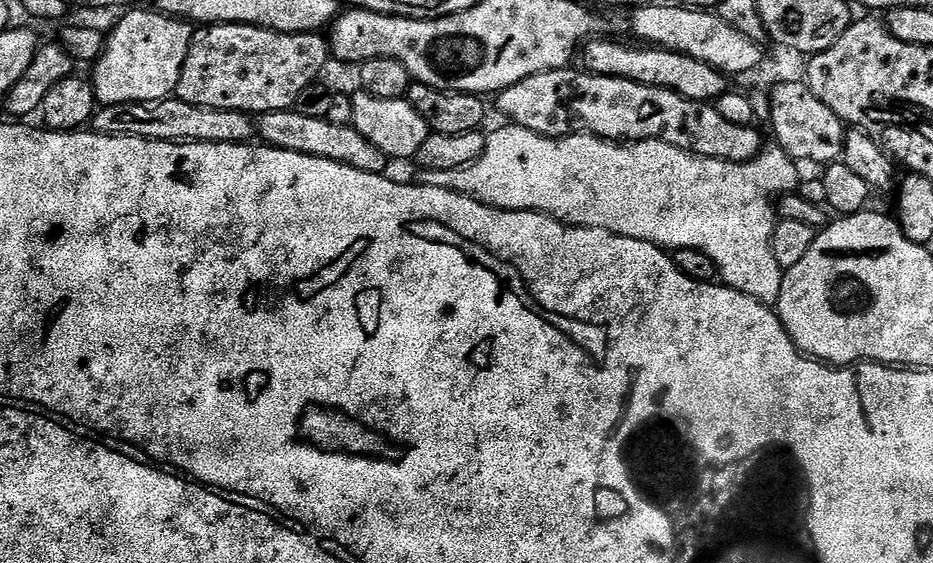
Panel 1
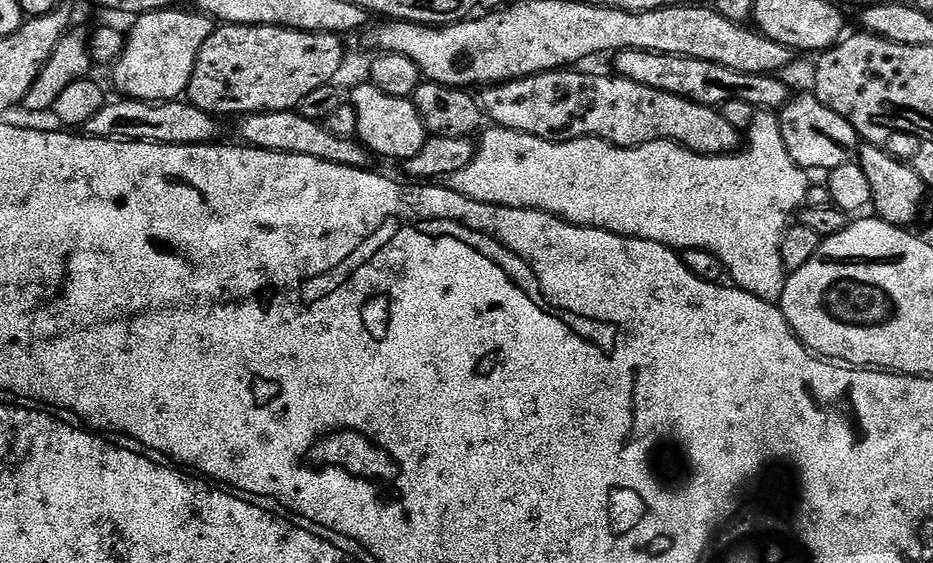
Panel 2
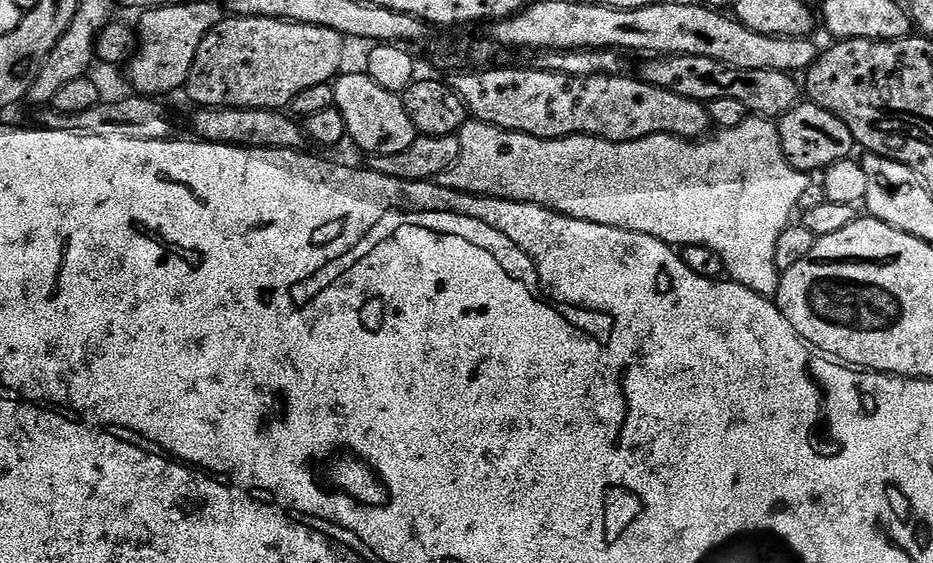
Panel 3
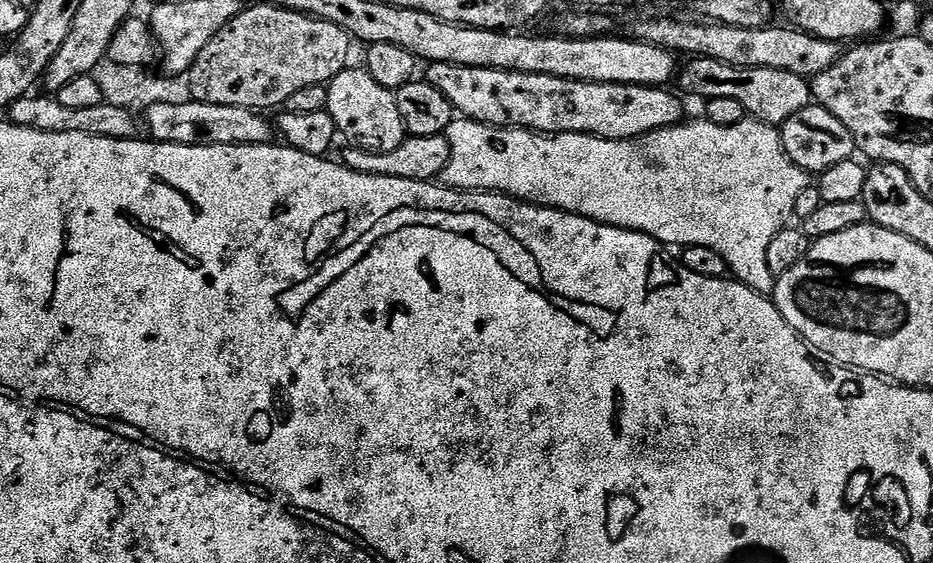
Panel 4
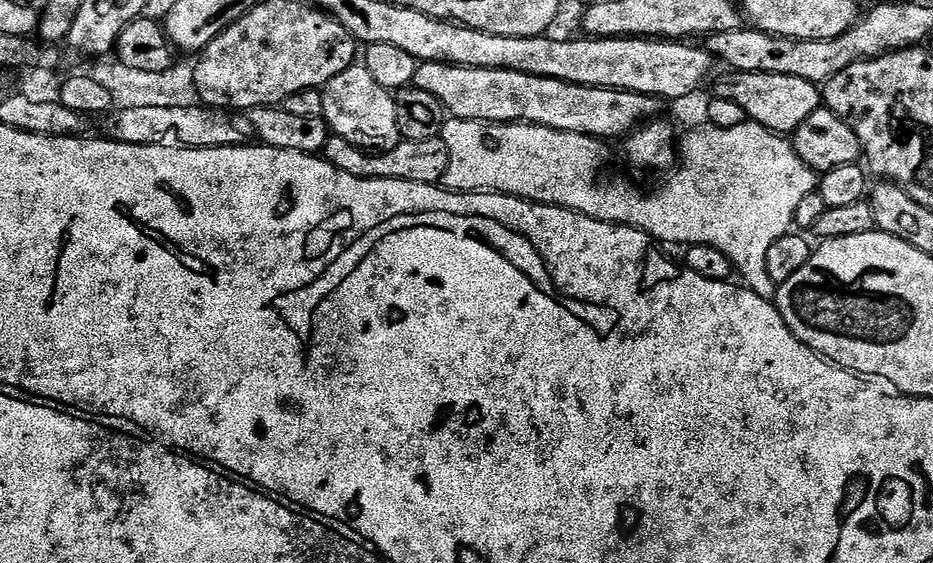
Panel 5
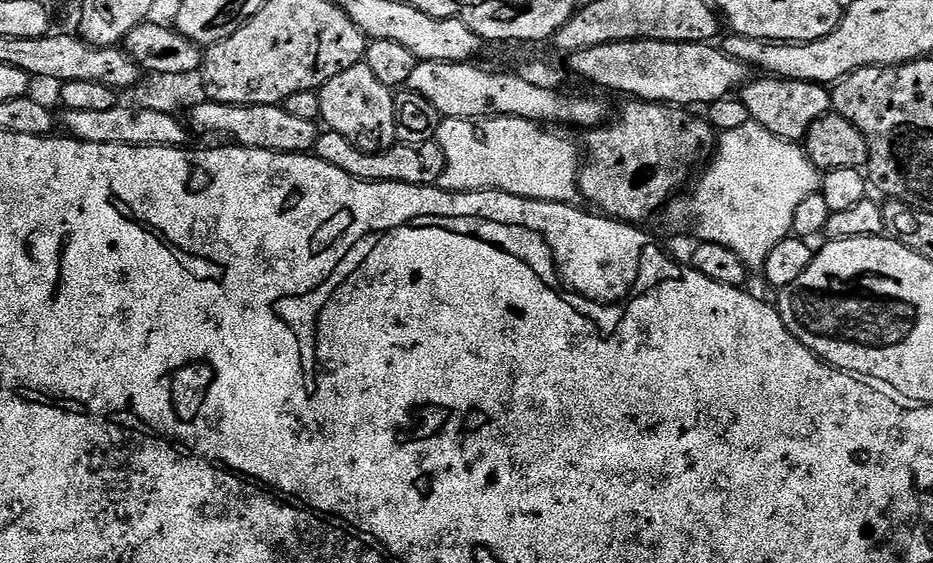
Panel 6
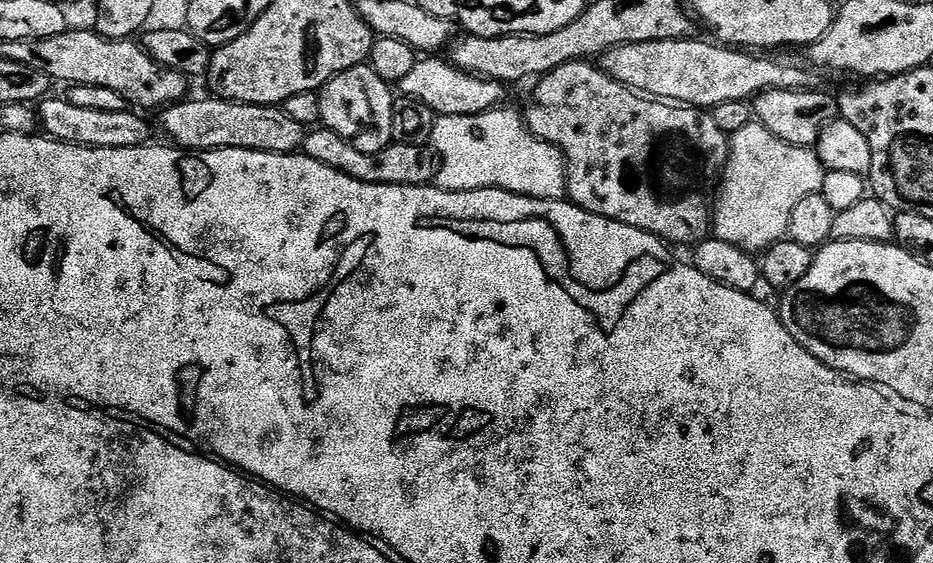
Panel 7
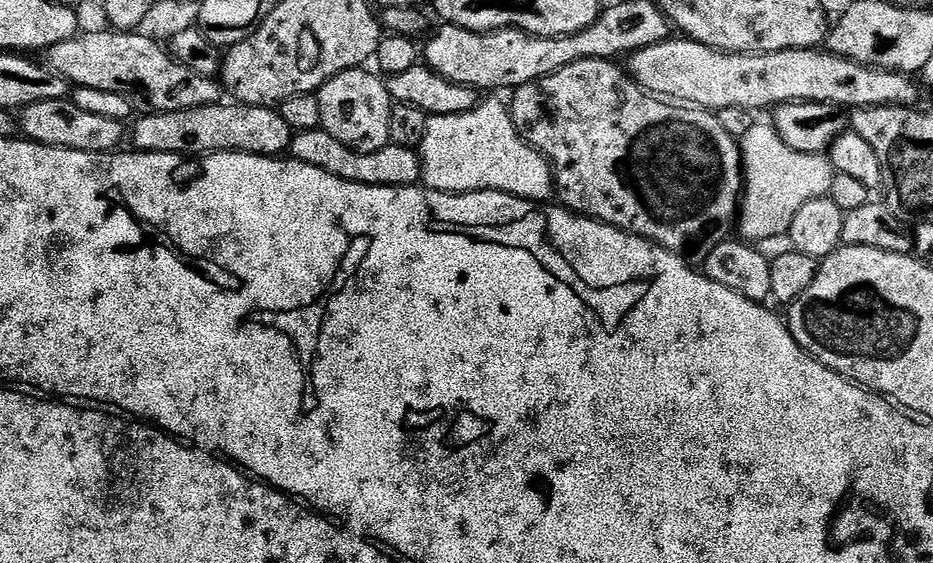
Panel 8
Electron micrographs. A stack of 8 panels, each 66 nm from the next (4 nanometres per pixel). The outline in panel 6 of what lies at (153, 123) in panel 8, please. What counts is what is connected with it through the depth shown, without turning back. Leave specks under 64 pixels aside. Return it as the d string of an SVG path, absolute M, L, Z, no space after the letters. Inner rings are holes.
M207 102L197 108L193 108L190 112L190 117L192 117L190 128L193 133L208 132L211 128L217 128L218 131L225 132L232 139L229 141L235 142L242 148L257 148L258 150L281 152L282 154L308 154L316 147L317 121L298 118L297 115L288 113L279 104L214 104Z

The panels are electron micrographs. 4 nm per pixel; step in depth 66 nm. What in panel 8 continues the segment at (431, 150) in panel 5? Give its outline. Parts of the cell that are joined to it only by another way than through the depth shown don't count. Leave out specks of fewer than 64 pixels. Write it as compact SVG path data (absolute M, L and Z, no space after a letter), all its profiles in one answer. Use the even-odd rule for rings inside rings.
M321 127L297 131L292 138L290 156L291 159L318 166L318 170L326 170L326 174L334 174L355 184L369 184L379 188L411 188L419 185L422 180L420 153L417 149L389 142L382 150L362 154L338 142L334 134L325 132Z

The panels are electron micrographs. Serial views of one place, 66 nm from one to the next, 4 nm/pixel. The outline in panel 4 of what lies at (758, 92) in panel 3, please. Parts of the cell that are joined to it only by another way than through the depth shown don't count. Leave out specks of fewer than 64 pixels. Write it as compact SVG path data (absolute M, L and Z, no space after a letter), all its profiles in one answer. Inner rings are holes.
M705 56L695 57L687 62L689 64L685 68L683 65L678 72L681 93L701 96L701 101L704 102L714 98L734 98L734 102L742 102L745 113L751 119L760 120L764 124L783 126L790 118L794 118L794 114L813 103L811 83L803 76L790 74L790 70L730 66L726 62Z

